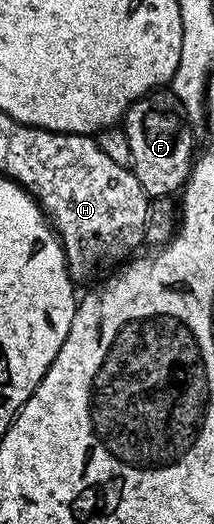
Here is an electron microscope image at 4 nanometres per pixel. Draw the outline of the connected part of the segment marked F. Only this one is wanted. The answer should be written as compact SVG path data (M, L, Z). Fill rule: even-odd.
M156 89L131 104L121 120L123 132L133 153L131 162L141 189L151 199L178 196L191 177L191 165L197 158L195 135L181 101L169 89Z

